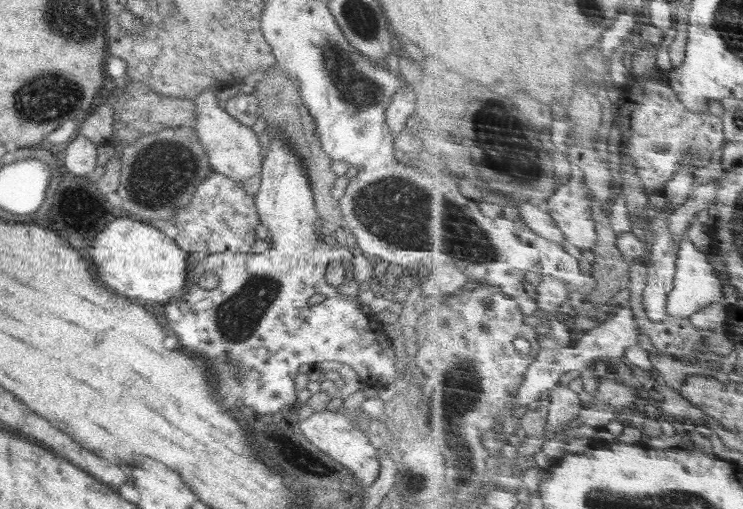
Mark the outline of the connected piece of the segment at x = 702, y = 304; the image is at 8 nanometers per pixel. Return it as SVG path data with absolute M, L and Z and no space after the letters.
M686 238L682 242L682 248L678 259L675 289L671 292L668 312L673 317L691 317L710 304L722 302L726 298L724 294L724 282L720 280L714 264L710 262L710 254L701 251L695 242Z

